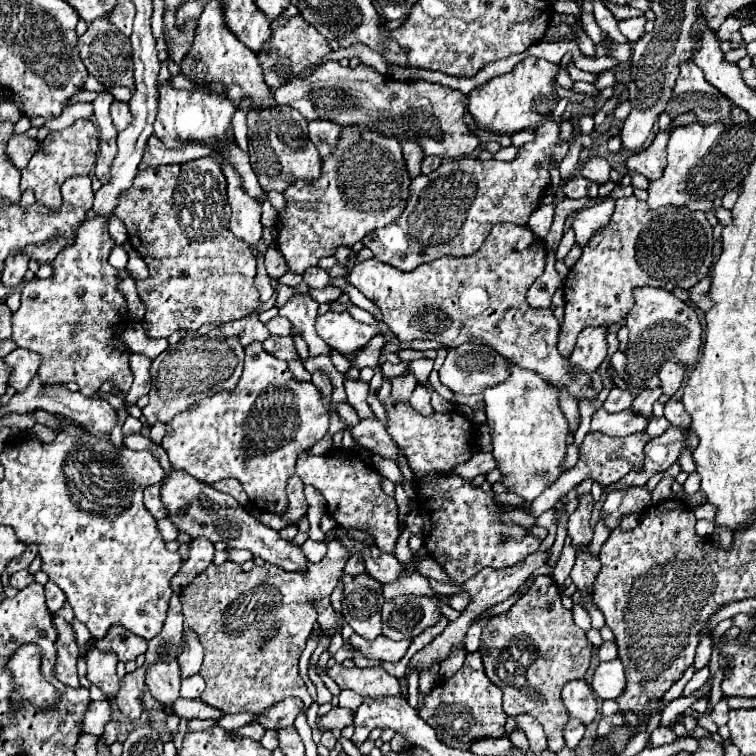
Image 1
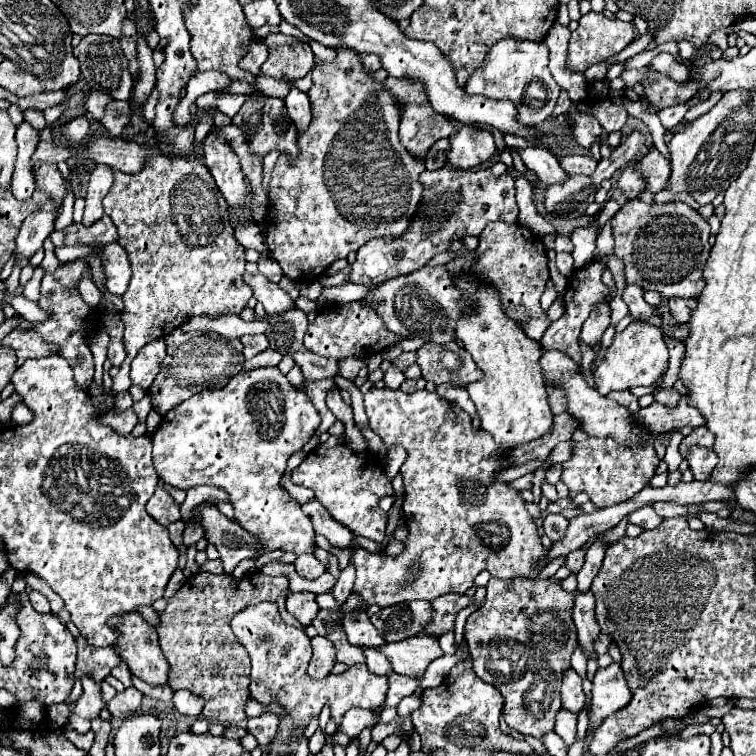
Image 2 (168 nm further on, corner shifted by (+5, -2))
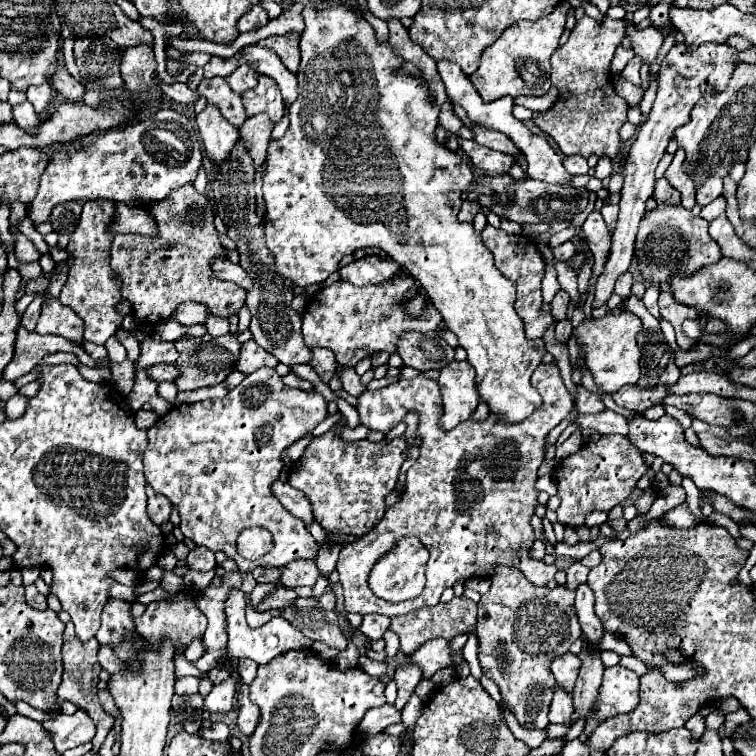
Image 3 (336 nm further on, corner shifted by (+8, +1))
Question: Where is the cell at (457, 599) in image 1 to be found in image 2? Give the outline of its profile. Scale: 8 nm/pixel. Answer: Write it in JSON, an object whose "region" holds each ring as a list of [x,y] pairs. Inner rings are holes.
{"region":[[[491,578],[487,584],[485,604],[479,610],[475,610],[465,624],[465,638],[473,658],[475,674],[487,684],[493,684],[503,694],[505,722],[509,724],[509,728],[521,734],[541,738],[545,732],[553,730],[555,714],[561,710],[561,698],[559,698],[561,676],[563,670],[571,666],[569,660],[577,648],[577,634],[571,618],[573,606],[575,606],[575,594],[565,592],[555,578],[547,580]]]}

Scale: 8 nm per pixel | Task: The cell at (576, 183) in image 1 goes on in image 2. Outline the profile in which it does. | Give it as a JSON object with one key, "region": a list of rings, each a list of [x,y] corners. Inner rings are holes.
{"region":[[[515,148],[515,152],[521,156],[523,164],[537,174],[543,186],[563,182],[567,178],[565,170],[559,166],[559,160],[555,160],[547,150],[543,148]]]}

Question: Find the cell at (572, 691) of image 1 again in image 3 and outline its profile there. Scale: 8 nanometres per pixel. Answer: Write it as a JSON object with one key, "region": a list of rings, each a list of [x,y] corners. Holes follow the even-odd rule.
{"region":[[[566,653],[566,655],[562,655],[562,657],[556,657],[556,659],[552,661],[552,667],[550,667],[550,669],[552,669],[552,673],[554,673],[558,685],[560,685],[568,695],[572,695],[572,691],[574,691],[574,681],[576,681],[578,669],[580,669],[580,659],[578,659],[576,655],[572,655],[572,653]]]}

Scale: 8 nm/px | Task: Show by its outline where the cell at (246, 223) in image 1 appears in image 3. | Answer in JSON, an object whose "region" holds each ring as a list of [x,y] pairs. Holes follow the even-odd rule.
{"region":[[[208,105],[200,115],[196,115],[196,123],[208,159],[212,161],[212,165],[220,167],[224,161],[228,161],[230,151],[238,143],[234,125],[228,119],[224,119],[218,107],[214,105]]]}

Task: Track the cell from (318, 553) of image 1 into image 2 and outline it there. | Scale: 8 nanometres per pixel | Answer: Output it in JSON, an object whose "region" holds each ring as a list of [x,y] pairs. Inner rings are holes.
{"region":[[[301,554],[295,560],[295,570],[299,576],[303,576],[307,580],[315,580],[325,572],[325,566],[313,554]]]}

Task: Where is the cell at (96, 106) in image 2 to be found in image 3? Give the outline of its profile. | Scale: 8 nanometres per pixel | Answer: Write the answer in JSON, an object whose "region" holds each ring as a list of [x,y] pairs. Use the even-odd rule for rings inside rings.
{"region":[[[56,69],[56,73],[52,75],[52,85],[72,103],[82,103],[86,95],[86,87],[80,81],[76,81],[66,69]]]}

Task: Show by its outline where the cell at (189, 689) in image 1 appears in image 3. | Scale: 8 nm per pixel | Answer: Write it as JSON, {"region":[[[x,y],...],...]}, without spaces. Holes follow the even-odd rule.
{"region":[[[234,673],[212,687],[212,691],[204,697],[204,711],[210,711],[210,713],[226,713],[232,709],[232,703],[234,703],[234,691],[236,691],[236,683],[234,683]]]}

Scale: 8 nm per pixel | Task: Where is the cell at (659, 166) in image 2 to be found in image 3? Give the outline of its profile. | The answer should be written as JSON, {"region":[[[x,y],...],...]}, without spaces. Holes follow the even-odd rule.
{"region":[[[666,177],[658,179],[658,183],[656,183],[656,191],[654,191],[654,197],[656,197],[656,201],[674,201],[674,203],[680,203],[680,193],[668,183]]]}

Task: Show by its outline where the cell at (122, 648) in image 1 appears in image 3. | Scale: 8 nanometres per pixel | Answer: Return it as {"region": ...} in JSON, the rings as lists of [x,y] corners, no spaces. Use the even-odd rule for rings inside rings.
{"region":[[[68,621],[68,623],[66,623],[66,631],[64,631],[64,645],[62,645],[64,675],[62,675],[62,683],[60,683],[60,687],[58,687],[58,709],[47,713],[34,709],[23,701],[14,703],[19,714],[30,717],[40,723],[57,717],[57,715],[61,713],[62,701],[72,701],[72,703],[76,703],[76,705],[78,705],[80,709],[84,709],[84,711],[92,717],[92,721],[96,723],[96,735],[94,735],[94,739],[92,739],[92,745],[94,745],[92,751],[94,751],[94,753],[98,753],[100,745],[104,743],[106,735],[110,733],[110,729],[112,729],[112,725],[114,725],[114,717],[110,717],[110,715],[102,709],[102,705],[98,703],[98,697],[96,697],[96,691],[98,691],[98,687],[96,687],[96,685],[98,685],[98,675],[100,675],[100,671],[102,671],[102,667],[100,667],[100,663],[98,663],[98,649],[100,649],[100,645],[98,645],[96,639],[90,639],[90,641],[82,643],[82,641],[76,637],[76,633],[74,633],[72,621]]]}

